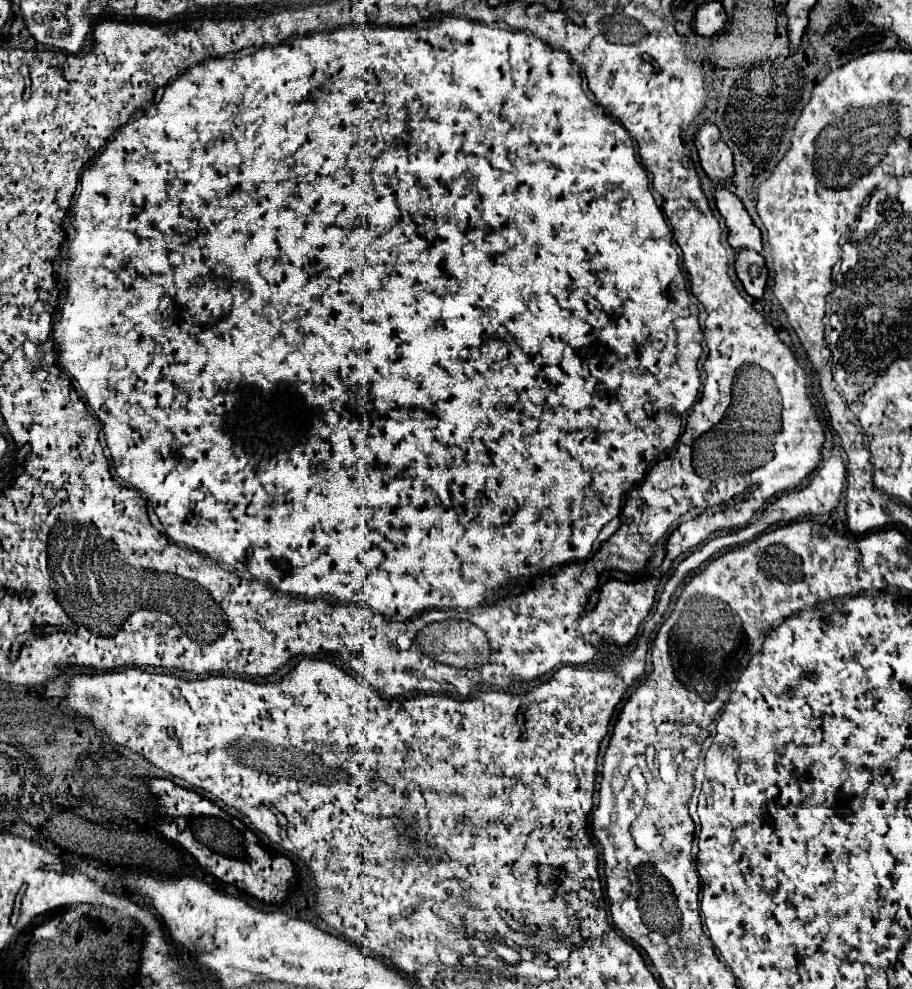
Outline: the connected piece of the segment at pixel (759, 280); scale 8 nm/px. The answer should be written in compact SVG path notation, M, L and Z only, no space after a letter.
M737 251L735 271L745 291L755 299L763 299L767 275L769 275L765 267L765 259L755 251Z

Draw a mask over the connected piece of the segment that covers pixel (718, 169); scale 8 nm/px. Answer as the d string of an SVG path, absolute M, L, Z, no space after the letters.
M711 123L699 127L695 135L695 147L699 161L713 185L727 185L733 177L733 155L731 149L721 141L719 129Z

